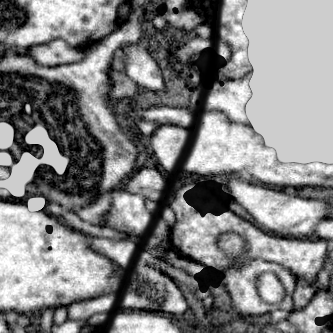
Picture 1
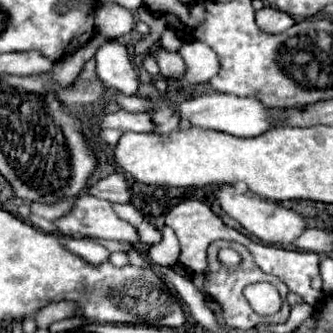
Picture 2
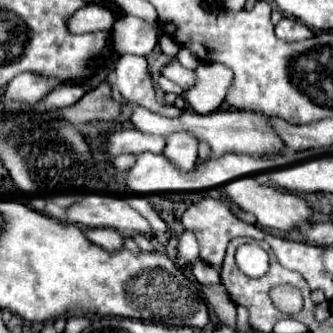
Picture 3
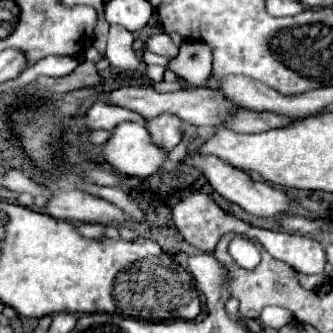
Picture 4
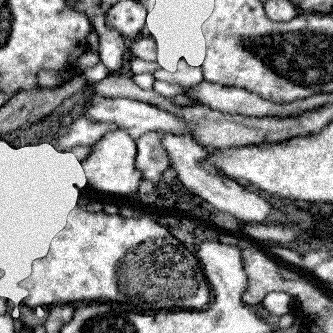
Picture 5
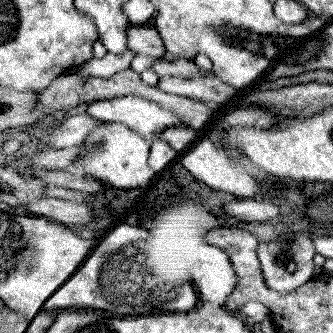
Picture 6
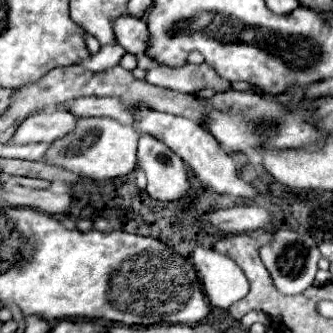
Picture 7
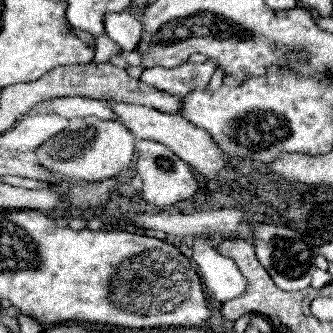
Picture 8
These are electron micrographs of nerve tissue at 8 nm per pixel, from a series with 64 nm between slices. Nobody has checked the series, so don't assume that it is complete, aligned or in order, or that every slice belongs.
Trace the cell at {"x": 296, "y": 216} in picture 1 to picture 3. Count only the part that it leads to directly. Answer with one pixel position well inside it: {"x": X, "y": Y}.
{"x": 276, "y": 209}

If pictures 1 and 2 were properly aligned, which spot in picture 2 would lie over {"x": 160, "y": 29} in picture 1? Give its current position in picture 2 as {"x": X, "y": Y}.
{"x": 138, "y": 35}

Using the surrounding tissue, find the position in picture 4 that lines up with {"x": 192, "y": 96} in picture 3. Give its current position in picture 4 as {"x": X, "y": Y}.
{"x": 183, "y": 70}

